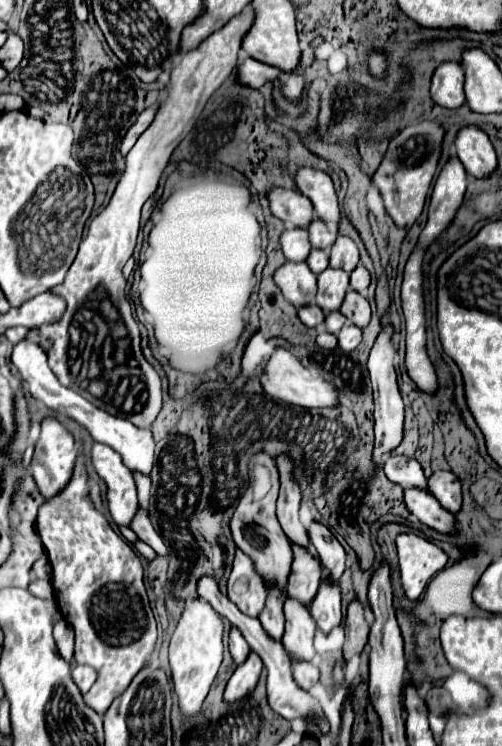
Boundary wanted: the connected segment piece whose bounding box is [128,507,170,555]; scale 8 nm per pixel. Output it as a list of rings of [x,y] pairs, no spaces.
[[[138,507],[136,515],[132,517],[132,521],[130,521],[128,527],[138,535],[140,541],[148,543],[156,553],[168,555],[168,551],[170,551],[168,545],[164,545],[164,539],[160,537],[160,533],[156,533],[156,529],[152,529],[152,523],[148,519],[148,513],[142,507]]]

